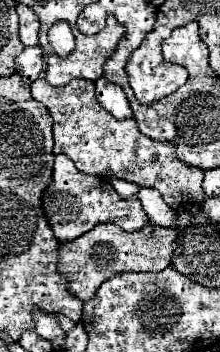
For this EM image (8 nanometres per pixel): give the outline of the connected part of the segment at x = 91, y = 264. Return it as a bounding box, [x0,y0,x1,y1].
[56,223,176,301]

